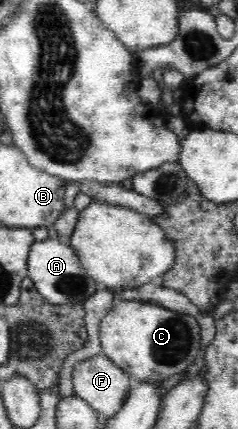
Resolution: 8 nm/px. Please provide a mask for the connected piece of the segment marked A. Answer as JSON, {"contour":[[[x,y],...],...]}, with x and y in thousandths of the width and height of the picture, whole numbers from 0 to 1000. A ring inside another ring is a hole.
{"contour":[[[202,555],[189,562],[143,564],[130,571],[122,597],[113,599],[113,632],[122,650],[139,655],[147,678],[168,683],[168,692],[202,706],[235,711],[349,704],[403,683],[424,667],[340,622],[336,606],[324,604],[319,587],[277,562],[248,555]]]}

